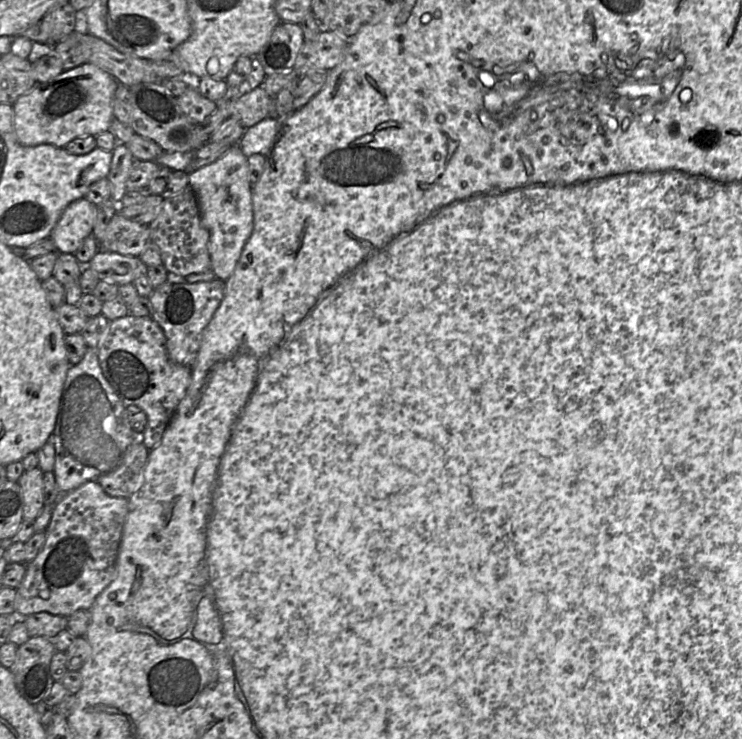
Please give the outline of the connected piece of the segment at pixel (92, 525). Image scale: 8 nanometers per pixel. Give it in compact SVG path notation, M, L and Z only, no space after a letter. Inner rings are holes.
M97 480L88 481L61 496L46 529L45 544L36 558L26 564L26 574L16 589L15 617L39 612L68 617L81 609L91 610L98 597L117 576L120 542L128 511L128 499L109 496Z

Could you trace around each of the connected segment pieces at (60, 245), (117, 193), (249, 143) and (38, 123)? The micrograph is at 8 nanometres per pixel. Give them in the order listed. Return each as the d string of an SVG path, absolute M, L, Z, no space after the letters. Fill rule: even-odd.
M86 197L71 202L62 212L51 239L58 253L75 253L83 241L93 233L96 205Z
M117 142L112 154L113 158L107 178L110 182L111 199L119 205L126 193L126 181L134 158L128 147L120 142Z
M275 116L266 117L245 130L238 146L246 157L253 154L266 155L279 131L279 120Z
M91 63L64 70L55 78L36 84L13 105L14 130L24 146L51 144L65 148L78 137L97 136L108 131L113 114L113 98L119 82Z

